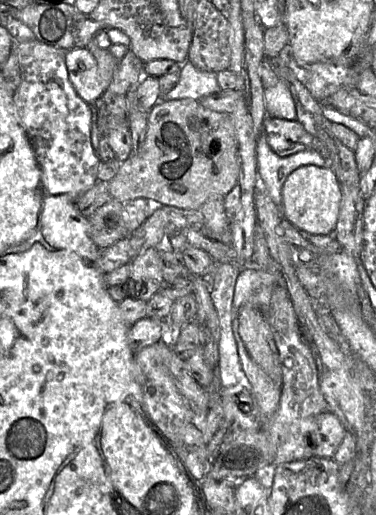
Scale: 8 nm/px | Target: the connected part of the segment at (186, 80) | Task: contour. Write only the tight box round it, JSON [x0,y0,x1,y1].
[160,61,221,101]

